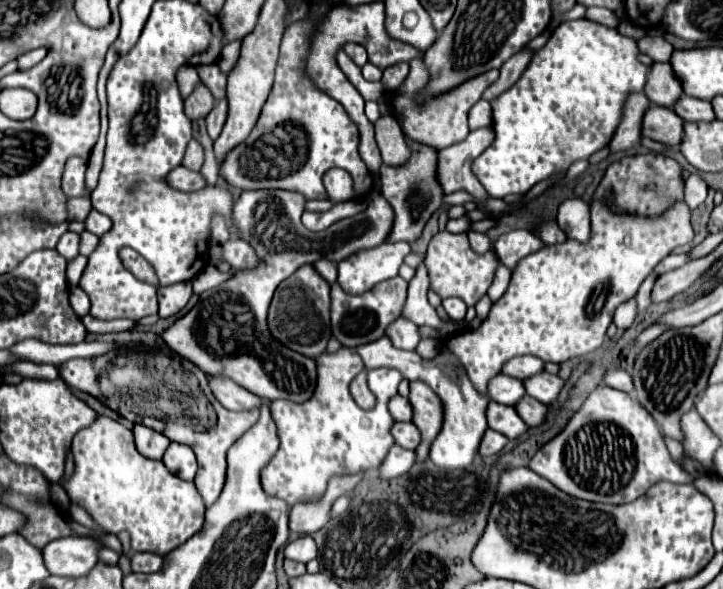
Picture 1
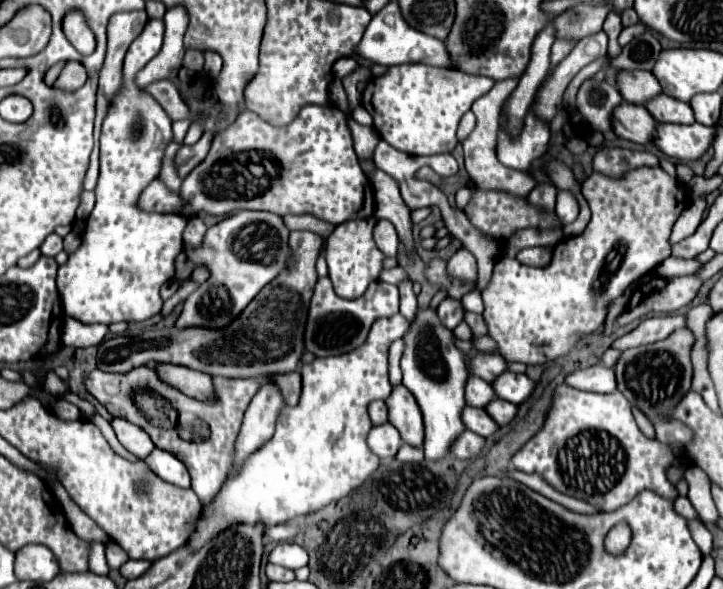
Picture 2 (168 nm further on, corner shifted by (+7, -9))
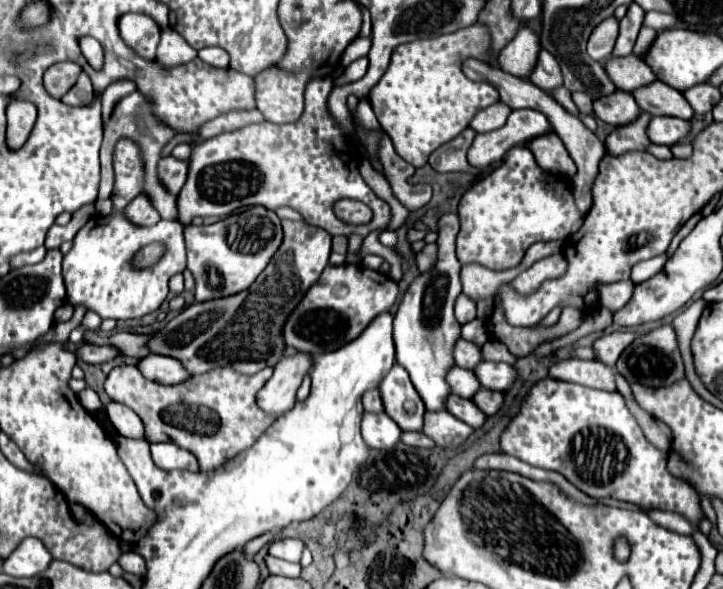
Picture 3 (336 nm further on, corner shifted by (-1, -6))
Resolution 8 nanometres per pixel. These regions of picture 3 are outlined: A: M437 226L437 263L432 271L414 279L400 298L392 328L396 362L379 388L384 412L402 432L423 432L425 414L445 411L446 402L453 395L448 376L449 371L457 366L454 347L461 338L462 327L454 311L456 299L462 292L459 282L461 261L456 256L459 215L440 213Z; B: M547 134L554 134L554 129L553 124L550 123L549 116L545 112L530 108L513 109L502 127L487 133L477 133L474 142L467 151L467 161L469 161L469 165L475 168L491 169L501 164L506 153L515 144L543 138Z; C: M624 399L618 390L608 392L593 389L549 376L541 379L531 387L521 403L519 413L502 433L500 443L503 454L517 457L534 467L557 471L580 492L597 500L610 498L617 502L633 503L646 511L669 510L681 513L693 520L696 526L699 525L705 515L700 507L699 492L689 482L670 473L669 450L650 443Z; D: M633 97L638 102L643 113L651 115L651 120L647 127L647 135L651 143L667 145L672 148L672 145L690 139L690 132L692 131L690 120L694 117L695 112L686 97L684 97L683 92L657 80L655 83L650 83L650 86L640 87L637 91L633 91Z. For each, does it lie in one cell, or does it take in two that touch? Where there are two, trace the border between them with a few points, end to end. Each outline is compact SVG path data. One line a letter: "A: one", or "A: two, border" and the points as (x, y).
A: two, border (396, 362), (407, 372), (427, 411)
B: one
C: one
D: two, border (651, 117), (654, 115), (668, 115), (689, 120)

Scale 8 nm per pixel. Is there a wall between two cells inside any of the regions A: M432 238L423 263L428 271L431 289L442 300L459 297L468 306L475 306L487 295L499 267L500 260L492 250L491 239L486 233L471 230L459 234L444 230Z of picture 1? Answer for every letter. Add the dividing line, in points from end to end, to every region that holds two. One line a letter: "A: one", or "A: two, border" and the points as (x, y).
A: two, border (467, 233), (467, 240), (474, 251), (482, 253), (489, 249), (491, 250)

